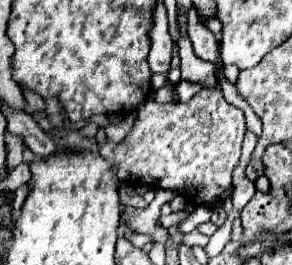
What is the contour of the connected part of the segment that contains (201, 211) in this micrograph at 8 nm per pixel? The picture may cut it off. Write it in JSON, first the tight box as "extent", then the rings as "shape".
{"extent":[178,206,211,235],"shape":[[[198,206],[182,223],[180,223],[178,231],[185,235],[193,231],[198,225],[210,221],[211,211],[204,206]]]}

